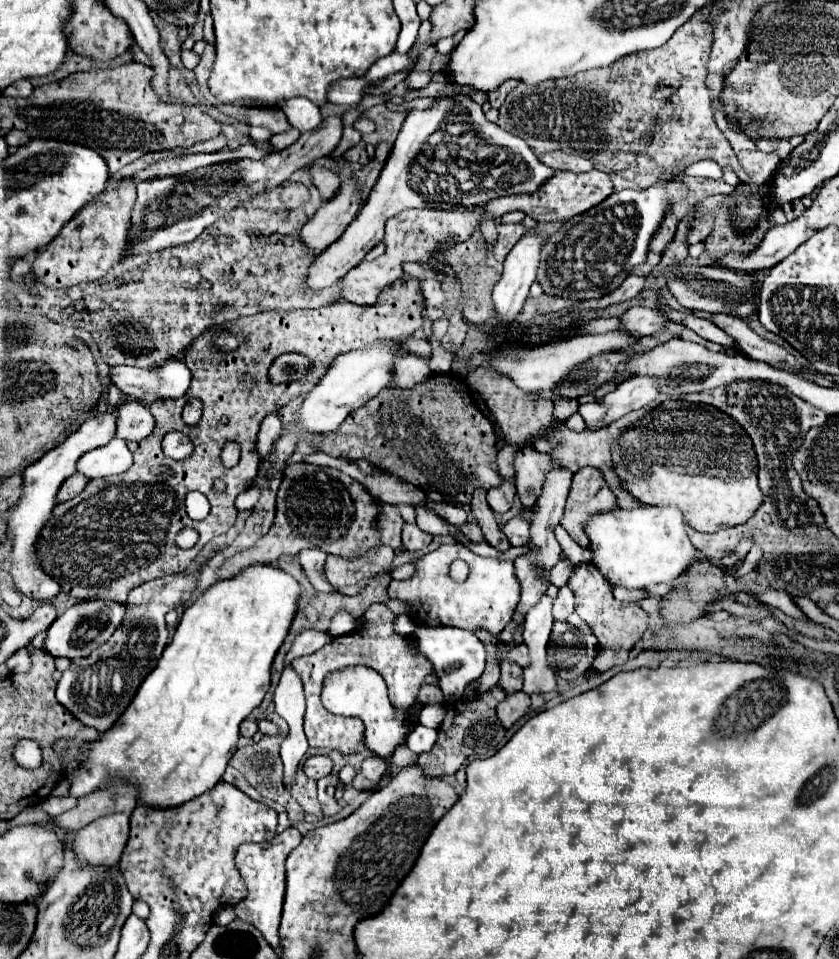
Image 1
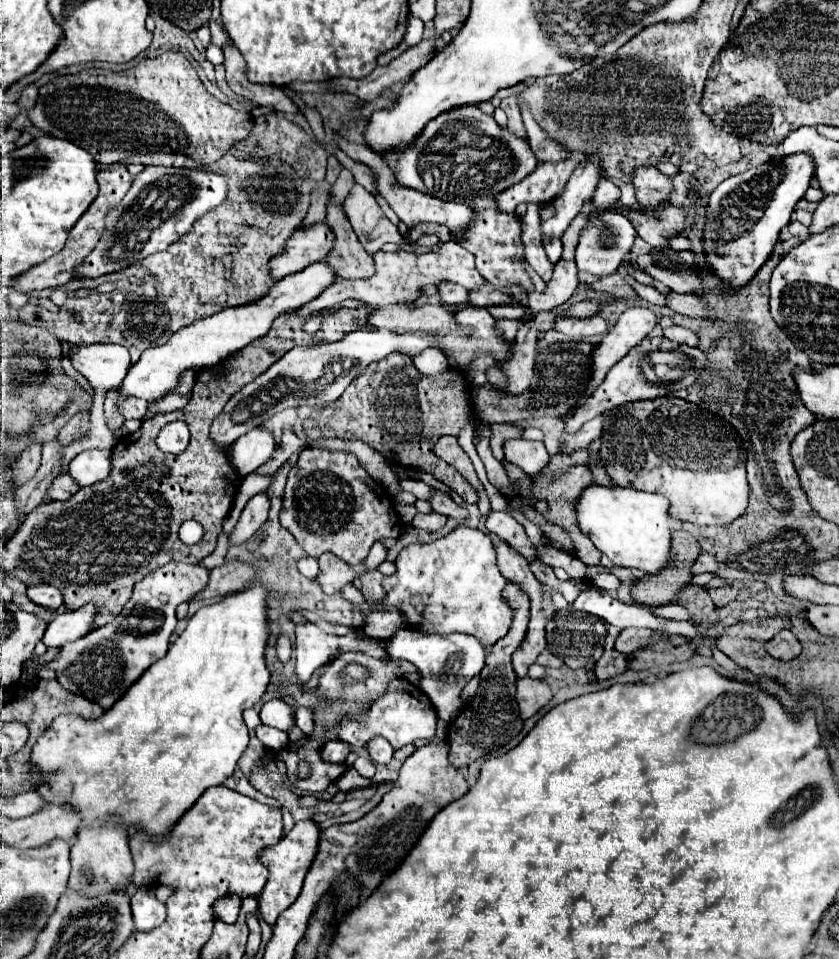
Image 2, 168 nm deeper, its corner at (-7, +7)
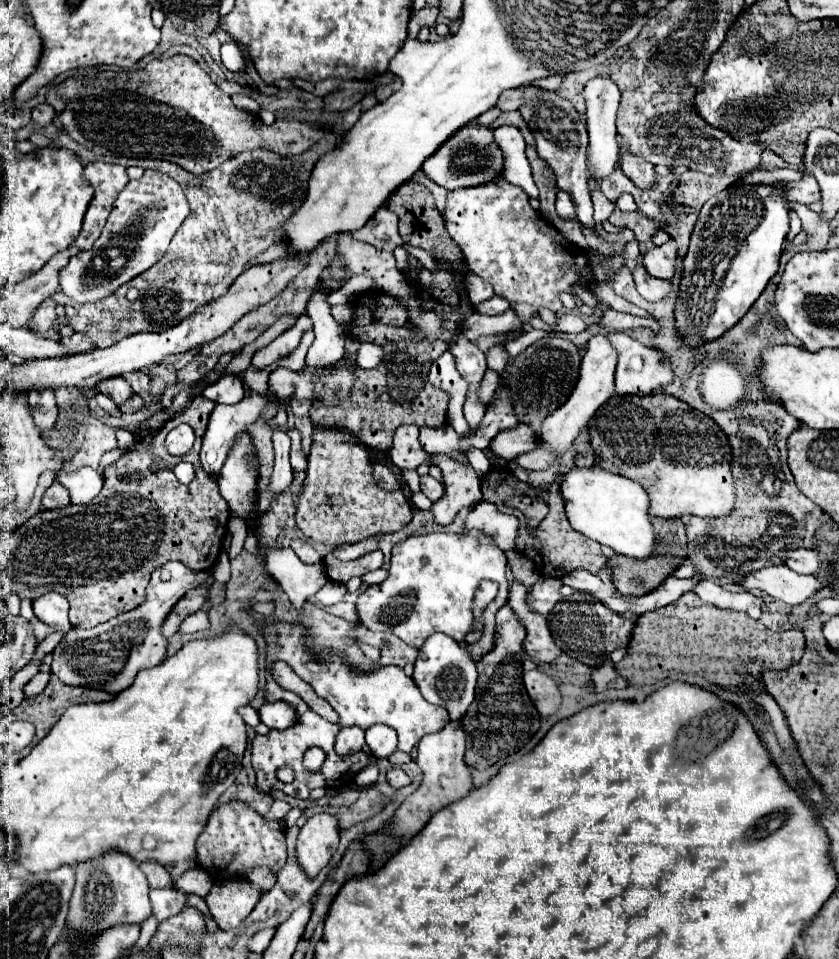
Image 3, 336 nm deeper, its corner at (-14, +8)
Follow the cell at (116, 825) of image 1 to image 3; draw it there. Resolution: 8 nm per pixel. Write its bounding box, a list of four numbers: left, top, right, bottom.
[66,850,150,936]

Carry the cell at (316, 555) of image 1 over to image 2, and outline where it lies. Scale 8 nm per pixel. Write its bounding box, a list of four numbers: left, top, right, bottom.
[297,557,319,579]

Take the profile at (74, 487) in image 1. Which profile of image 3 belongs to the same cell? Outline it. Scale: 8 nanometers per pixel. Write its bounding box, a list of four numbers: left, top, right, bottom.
[42,482,70,510]

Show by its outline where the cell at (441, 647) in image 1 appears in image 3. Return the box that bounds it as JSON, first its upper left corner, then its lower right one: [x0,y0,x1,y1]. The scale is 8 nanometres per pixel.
[412,634,478,722]

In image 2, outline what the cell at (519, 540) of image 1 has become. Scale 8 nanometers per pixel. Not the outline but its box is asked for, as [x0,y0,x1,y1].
[485,513,537,561]

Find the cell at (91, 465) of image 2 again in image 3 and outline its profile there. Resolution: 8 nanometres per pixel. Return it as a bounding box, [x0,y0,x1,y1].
[58,466,102,504]

